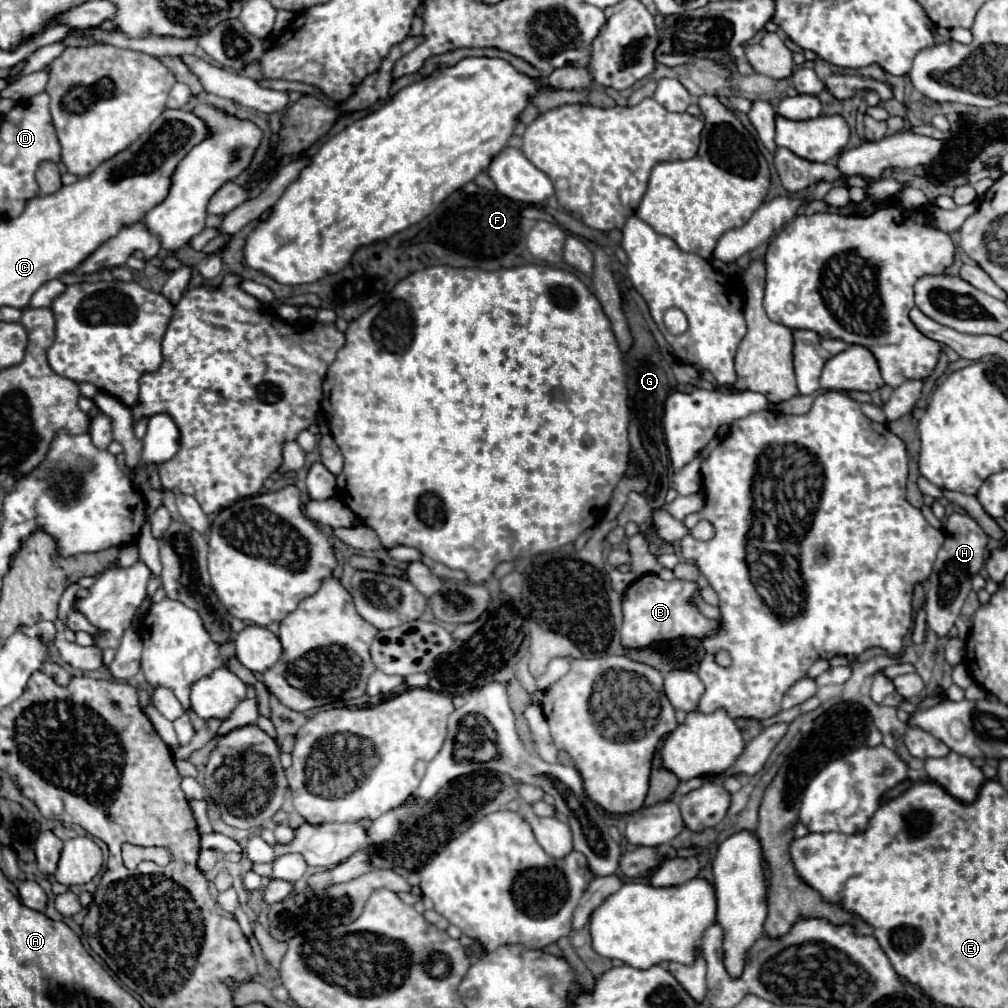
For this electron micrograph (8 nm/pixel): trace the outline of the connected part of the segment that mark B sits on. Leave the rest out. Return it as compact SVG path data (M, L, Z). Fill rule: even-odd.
M657 575L639 577L625 593L623 593L623 629L621 629L621 645L625 649L639 649L653 641L665 641L675 637L705 637L717 631L717 621L707 619L699 613L695 605L695 591L699 591L697 583L691 581L663 581Z

